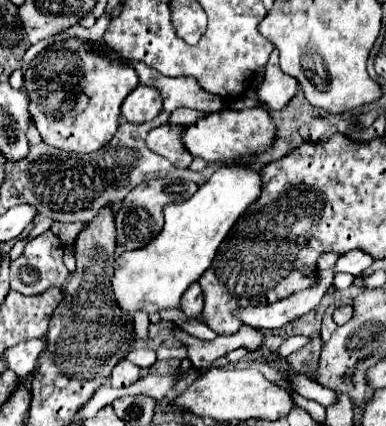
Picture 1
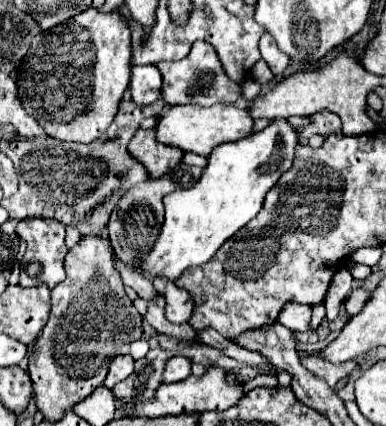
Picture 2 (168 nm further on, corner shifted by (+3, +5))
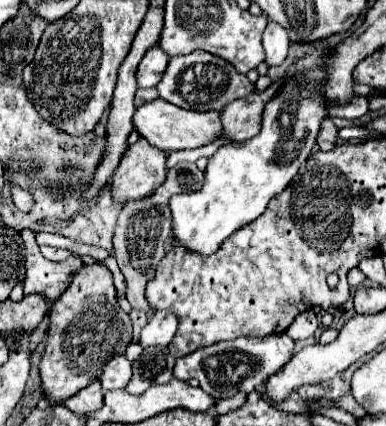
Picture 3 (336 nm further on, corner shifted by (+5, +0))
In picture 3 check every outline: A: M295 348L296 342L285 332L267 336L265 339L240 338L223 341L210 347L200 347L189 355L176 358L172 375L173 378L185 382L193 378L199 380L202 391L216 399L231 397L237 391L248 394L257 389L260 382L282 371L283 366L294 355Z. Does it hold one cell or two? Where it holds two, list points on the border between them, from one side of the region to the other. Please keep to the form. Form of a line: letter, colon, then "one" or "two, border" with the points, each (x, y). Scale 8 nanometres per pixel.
A: one

